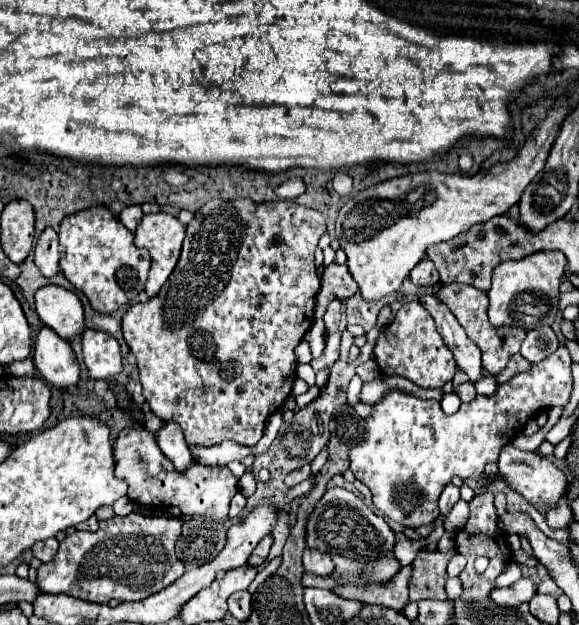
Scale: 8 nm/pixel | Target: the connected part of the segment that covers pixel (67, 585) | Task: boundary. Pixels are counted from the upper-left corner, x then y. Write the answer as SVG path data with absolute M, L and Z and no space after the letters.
M161 514L113 516L99 522L97 532L75 532L67 536L55 560L37 568L37 588L45 594L69 594L85 602L109 604L109 600L143 600L169 584L183 572L183 564L175 554L175 542L181 534L181 518Z

